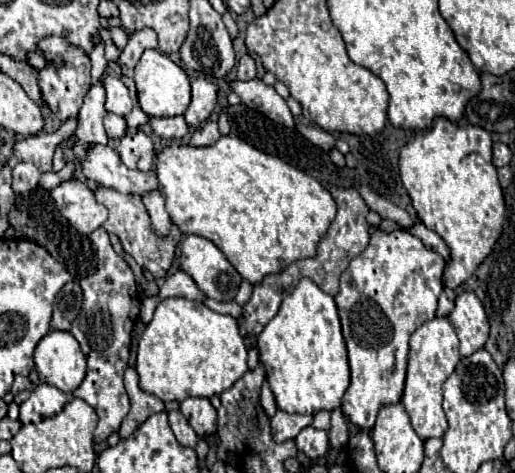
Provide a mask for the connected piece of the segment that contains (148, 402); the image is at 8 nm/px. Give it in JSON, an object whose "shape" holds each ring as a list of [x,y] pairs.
{"shape":[[[128,369],[124,377],[126,377],[124,385],[126,385],[132,409],[126,415],[126,419],[122,421],[122,427],[120,427],[120,437],[122,439],[128,437],[140,423],[144,423],[144,419],[148,419],[150,415],[160,413],[164,409],[164,401],[162,399],[158,399],[156,395],[150,395],[150,393],[140,389],[136,369]]]}

